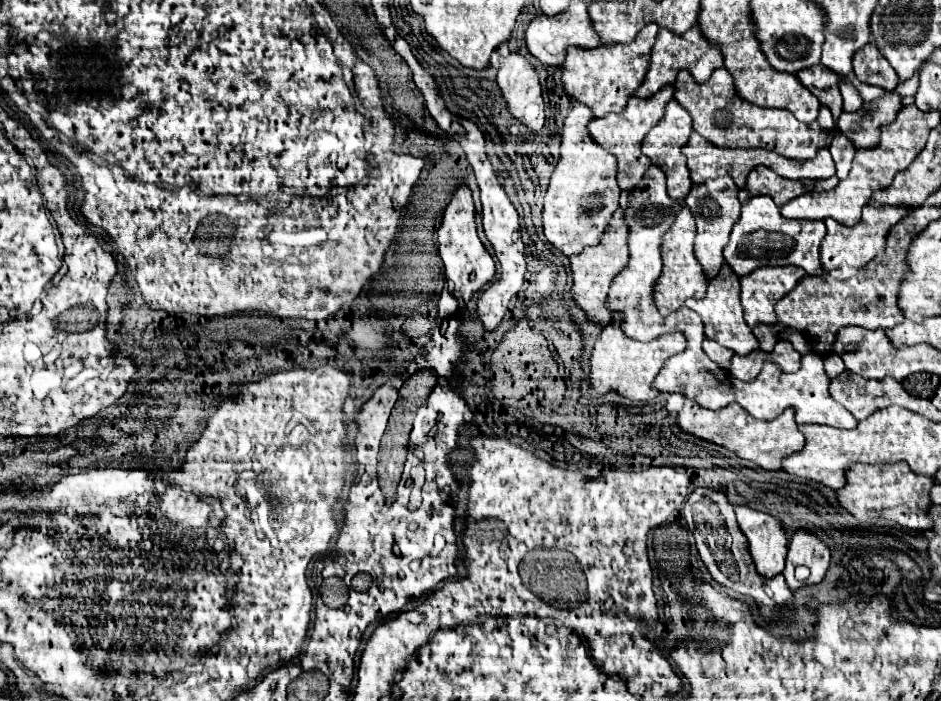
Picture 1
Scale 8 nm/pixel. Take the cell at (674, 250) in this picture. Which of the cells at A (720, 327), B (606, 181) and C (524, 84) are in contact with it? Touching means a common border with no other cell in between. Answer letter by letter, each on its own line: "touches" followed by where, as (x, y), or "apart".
A: touches (698, 298)
B: apart
C: apart

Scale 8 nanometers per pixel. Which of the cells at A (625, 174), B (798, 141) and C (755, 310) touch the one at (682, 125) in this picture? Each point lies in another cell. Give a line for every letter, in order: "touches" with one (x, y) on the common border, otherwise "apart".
A: touches (649, 131)
B: touches (686, 112)
C: apart

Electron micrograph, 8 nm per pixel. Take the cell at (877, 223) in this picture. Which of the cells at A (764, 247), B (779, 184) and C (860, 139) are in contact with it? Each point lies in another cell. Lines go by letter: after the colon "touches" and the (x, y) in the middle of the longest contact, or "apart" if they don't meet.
A: touches (820, 243)
B: apart
C: apart

